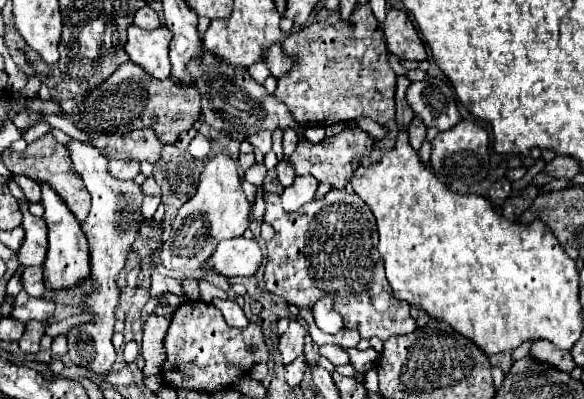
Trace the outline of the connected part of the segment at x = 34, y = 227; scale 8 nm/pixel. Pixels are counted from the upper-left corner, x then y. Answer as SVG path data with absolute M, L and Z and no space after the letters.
M22 203L22 213L24 213L24 231L26 239L18 251L18 261L24 267L30 265L42 265L46 259L46 249L48 249L48 237L46 237L46 221L32 217L28 211L28 205Z

